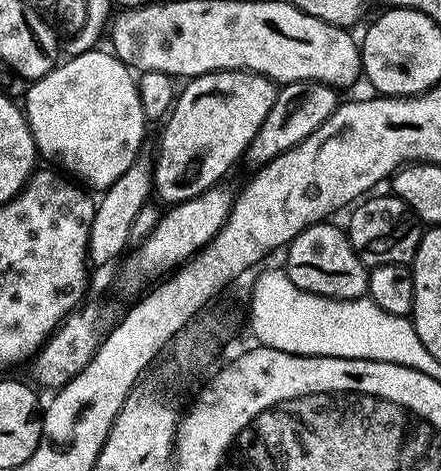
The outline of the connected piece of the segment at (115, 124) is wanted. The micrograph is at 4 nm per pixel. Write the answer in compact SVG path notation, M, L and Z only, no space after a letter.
M80 51L80 56L75 56L64 64L56 63L49 74L39 80L30 81L25 93L25 115L40 157L48 156L49 159L56 160L60 169L68 168L63 170L72 177L80 181L88 180L83 182L92 189L106 190L121 178L121 174L128 170L135 160L139 147L145 141L145 121L141 110L139 86L132 69L110 51L99 51Z

